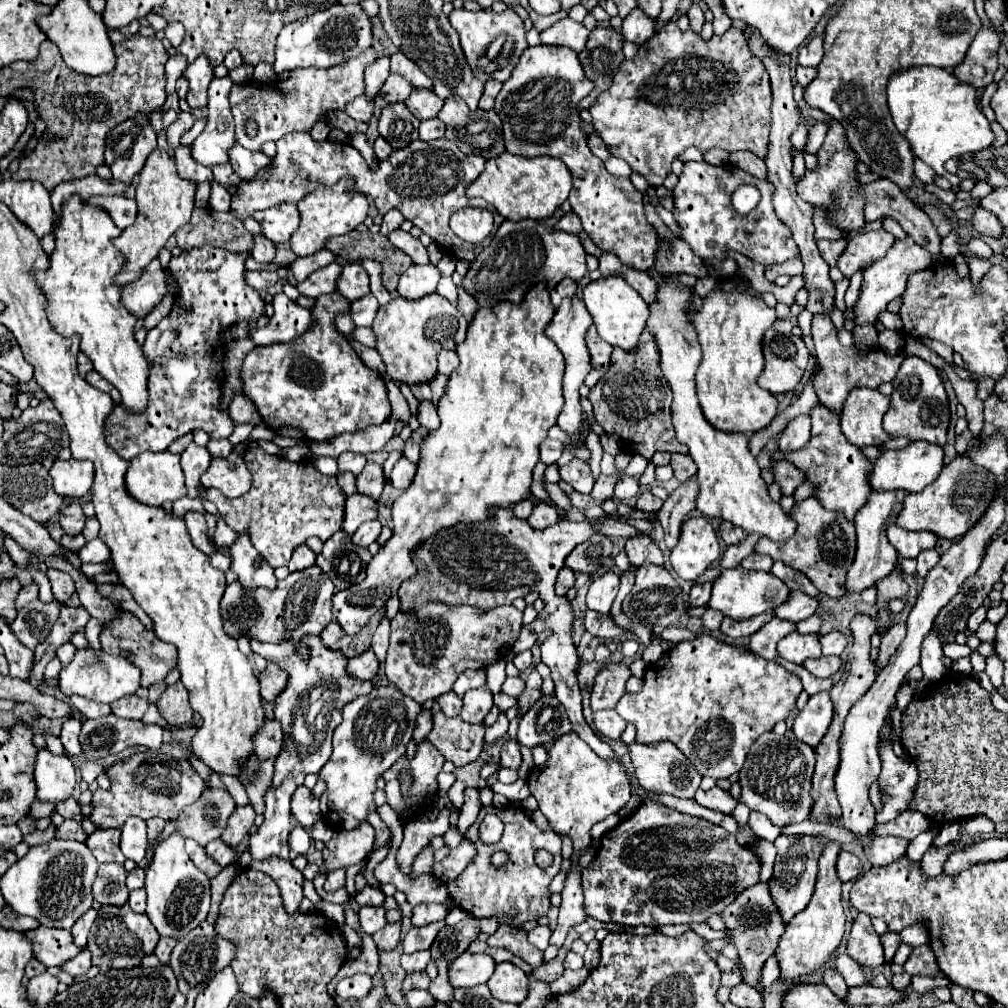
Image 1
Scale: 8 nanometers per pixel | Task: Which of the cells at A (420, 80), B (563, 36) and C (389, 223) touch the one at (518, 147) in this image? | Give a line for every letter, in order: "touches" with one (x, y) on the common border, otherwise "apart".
A: apart
B: touches (560, 45)
C: apart

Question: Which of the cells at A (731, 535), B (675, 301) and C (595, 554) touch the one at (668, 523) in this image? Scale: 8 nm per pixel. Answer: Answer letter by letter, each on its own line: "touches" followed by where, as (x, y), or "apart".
A: apart
B: touches (697, 492)
C: apart

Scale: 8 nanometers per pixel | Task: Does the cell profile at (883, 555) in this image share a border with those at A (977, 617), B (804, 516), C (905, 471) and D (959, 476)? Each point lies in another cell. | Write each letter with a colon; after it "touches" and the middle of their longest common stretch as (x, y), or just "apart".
A: apart
B: touches (853, 559)
C: touches (889, 491)
D: touches (901, 507)

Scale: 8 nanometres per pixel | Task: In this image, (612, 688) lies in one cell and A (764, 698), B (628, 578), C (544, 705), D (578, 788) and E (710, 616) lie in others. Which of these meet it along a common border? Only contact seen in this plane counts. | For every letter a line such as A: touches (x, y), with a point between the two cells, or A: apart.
A: touches (619, 699)
B: apart
C: apart
D: apart
E: apart

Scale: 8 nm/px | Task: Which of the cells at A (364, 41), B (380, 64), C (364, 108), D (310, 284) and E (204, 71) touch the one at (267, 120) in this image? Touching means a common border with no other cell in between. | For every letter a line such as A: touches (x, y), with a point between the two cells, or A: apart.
A: touches (331, 65)
B: touches (364, 72)
C: touches (352, 100)
D: apart
E: apart

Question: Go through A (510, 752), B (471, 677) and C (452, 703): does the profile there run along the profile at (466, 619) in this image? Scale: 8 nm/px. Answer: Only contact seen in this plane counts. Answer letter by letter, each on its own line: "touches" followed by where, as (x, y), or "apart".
A: apart
B: touches (463, 671)
C: touches (443, 693)

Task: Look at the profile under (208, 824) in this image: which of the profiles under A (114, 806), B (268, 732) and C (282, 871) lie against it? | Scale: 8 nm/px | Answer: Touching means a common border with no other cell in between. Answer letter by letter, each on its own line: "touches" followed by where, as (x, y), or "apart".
A: touches (192, 802)
B: apart
C: apart

